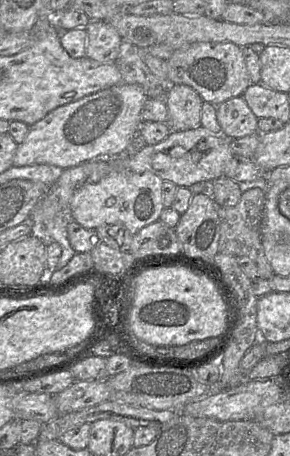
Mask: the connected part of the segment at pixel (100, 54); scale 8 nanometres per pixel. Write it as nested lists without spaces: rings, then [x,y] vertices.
[[[90,20],[86,31],[86,56],[102,64],[115,63],[122,43],[118,31],[103,20]]]

